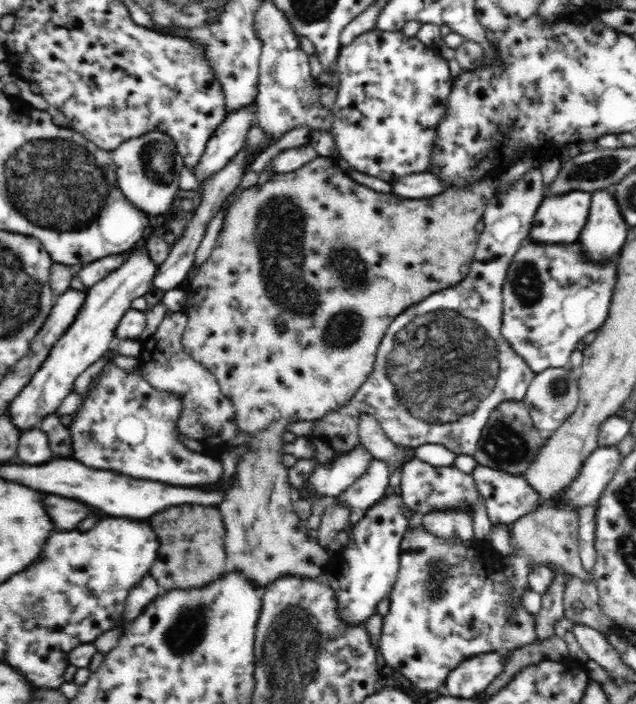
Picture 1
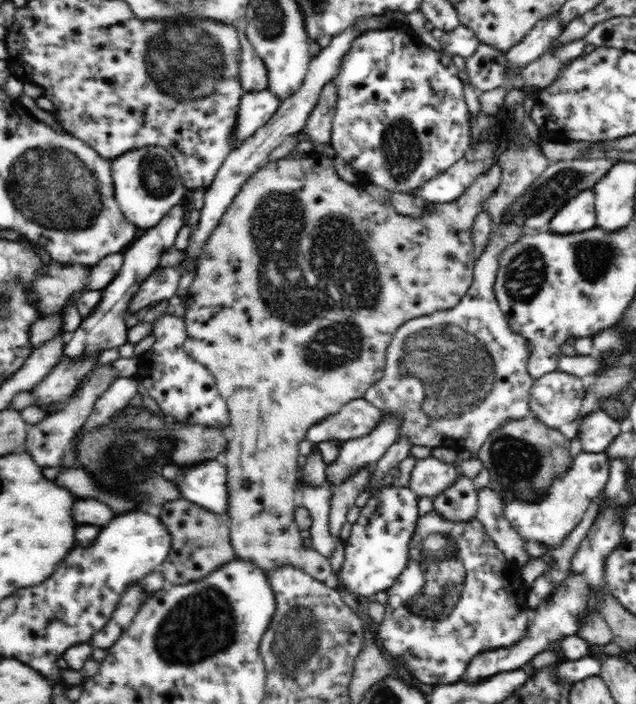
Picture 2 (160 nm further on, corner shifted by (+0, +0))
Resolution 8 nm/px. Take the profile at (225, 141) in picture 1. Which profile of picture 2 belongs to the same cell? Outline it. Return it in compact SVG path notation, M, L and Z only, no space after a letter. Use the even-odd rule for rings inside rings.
M270 89L244 93L238 106L237 126L230 136L230 141L234 141L234 148L264 127L278 110L280 103L280 99Z

